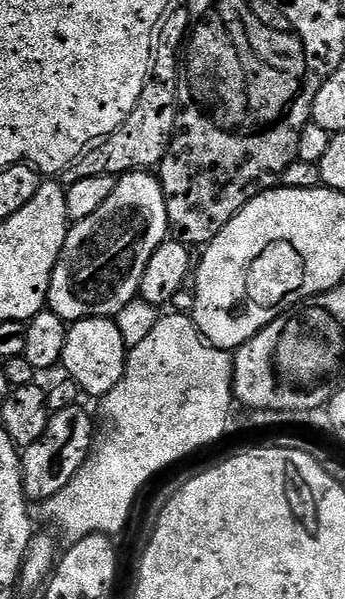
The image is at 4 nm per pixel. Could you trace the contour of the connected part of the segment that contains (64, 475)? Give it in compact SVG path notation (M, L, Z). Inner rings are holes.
M76 404L69 408L54 411L51 419L47 421L47 427L41 436L41 440L22 447L23 494L27 497L28 503L42 504L48 502L53 496L57 496L57 492L61 492L61 488L65 488L65 484L69 484L69 480L73 480L73 476L77 476L77 472L86 464L87 457L91 455L97 441L97 422L95 418L94 422L81 407L82 405Z

